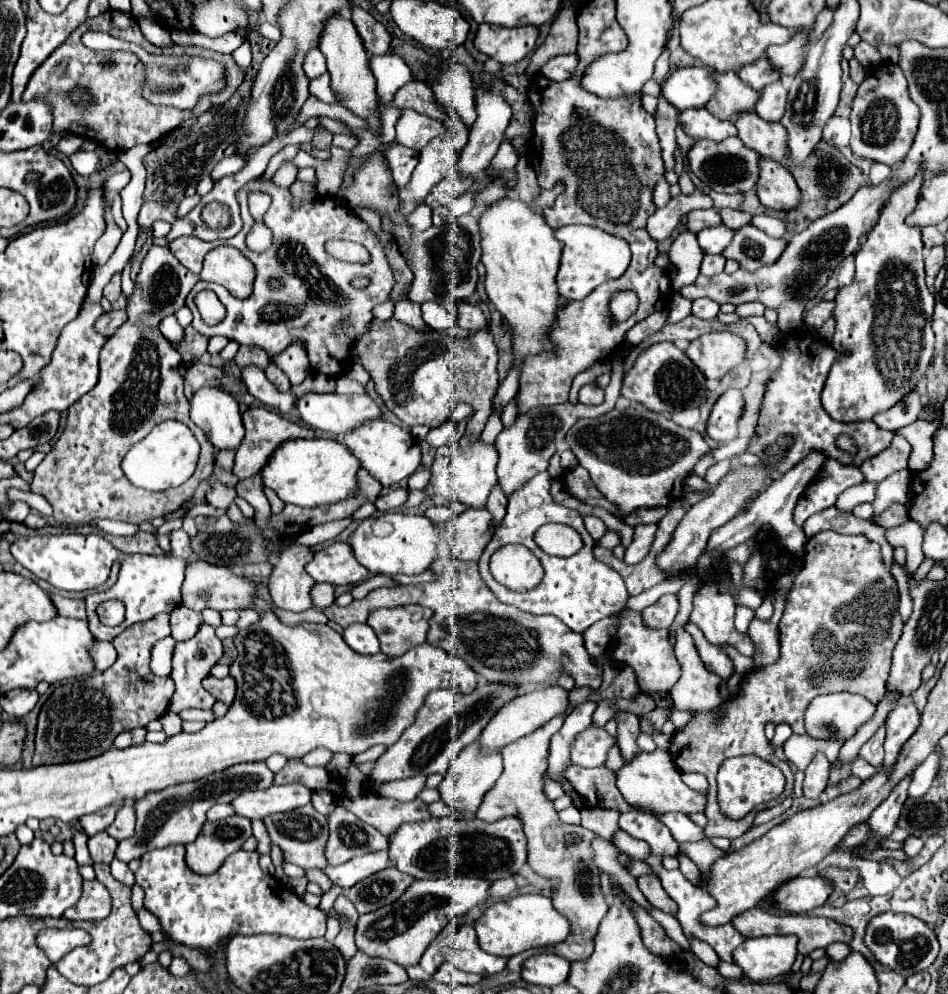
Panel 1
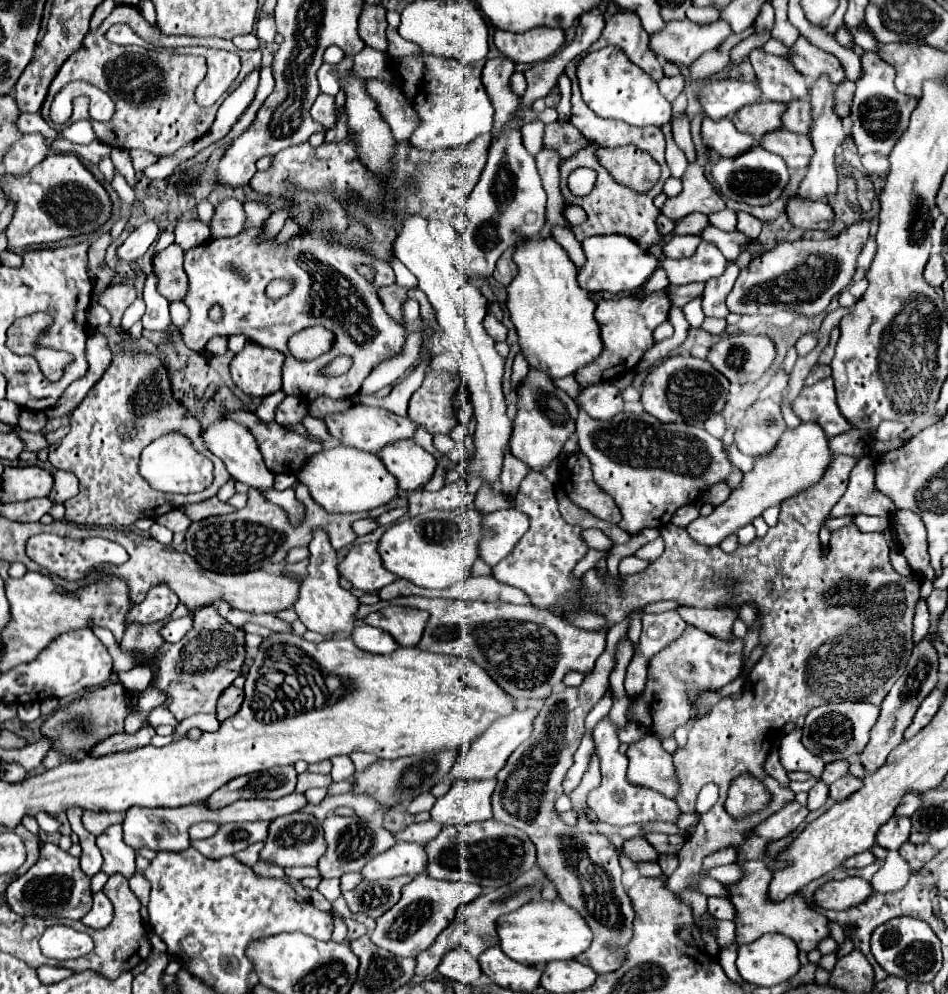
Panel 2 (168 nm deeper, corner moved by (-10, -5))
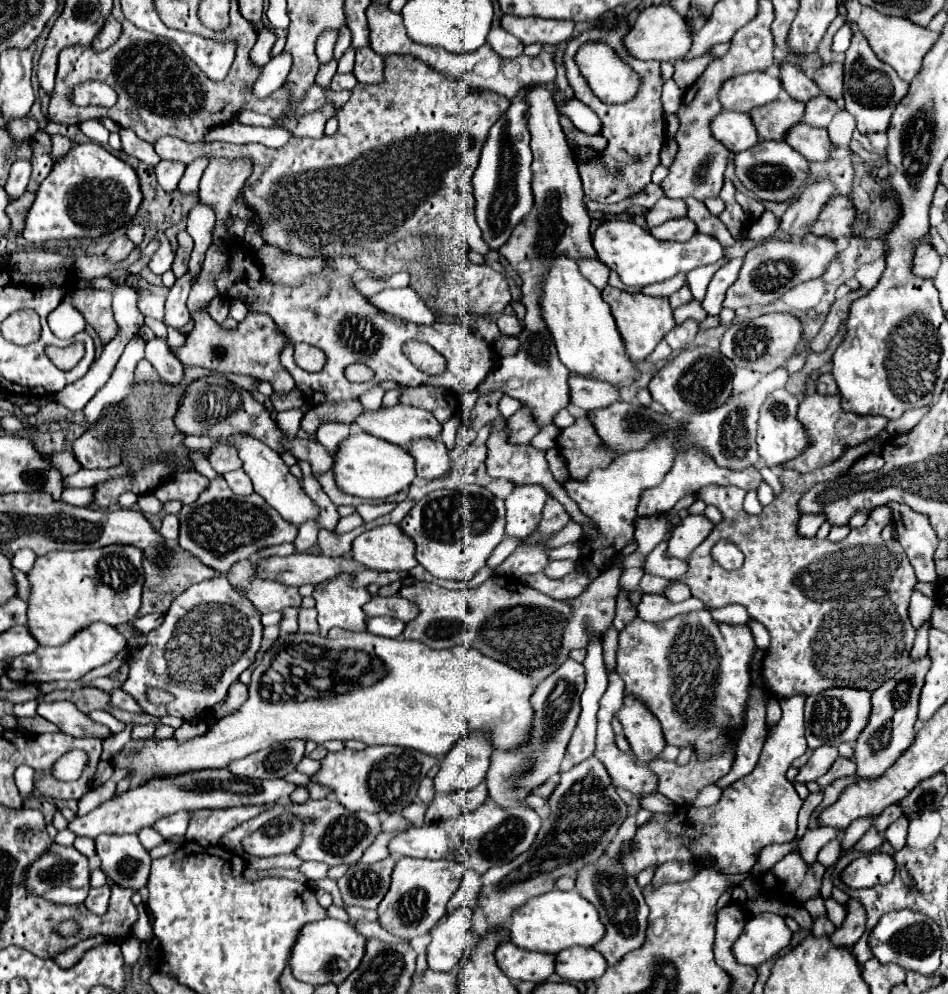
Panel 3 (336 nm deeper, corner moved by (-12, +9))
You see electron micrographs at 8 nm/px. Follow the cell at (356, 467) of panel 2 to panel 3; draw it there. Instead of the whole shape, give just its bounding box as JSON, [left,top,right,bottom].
[334,432,416,498]

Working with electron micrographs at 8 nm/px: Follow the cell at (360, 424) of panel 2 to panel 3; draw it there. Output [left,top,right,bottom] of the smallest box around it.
[356,406,442,448]

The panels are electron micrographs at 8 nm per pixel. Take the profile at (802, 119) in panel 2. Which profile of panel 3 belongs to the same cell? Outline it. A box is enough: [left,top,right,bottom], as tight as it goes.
[804,94,838,126]

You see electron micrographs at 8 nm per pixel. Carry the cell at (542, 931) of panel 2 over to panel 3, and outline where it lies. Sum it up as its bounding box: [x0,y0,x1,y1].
[510,890,606,954]

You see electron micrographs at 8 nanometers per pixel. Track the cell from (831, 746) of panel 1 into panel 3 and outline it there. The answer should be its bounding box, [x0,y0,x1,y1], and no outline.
[618,696,808,876]

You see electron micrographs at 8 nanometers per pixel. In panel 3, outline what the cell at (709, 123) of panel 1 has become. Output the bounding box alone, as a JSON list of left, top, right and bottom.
[712,110,758,152]

